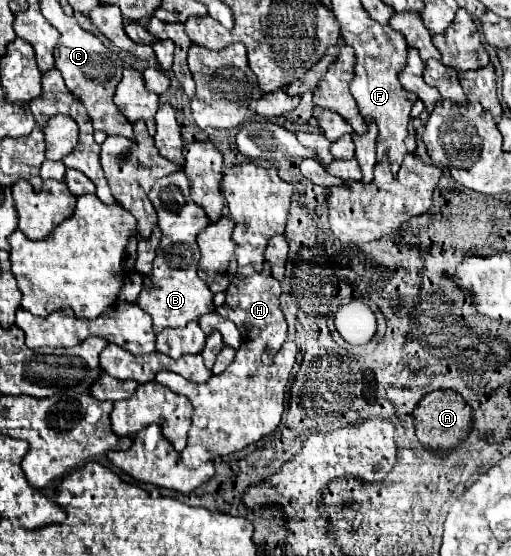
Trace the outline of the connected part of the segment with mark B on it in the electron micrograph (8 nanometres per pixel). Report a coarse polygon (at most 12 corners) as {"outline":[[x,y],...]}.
{"outline":[[180,170],[148,194],[162,240],[136,304],[156,334],[214,312],[208,216]]}

